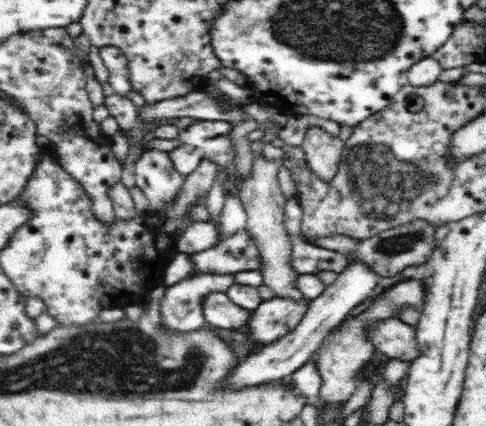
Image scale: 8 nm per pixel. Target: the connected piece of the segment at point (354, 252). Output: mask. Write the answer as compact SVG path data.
M416 218L410 224L398 226L390 231L383 231L380 235L366 240L354 240L346 236L326 236L316 238L312 245L318 248L333 250L345 254L349 260L361 260L367 264L378 276L388 278L402 272L408 266L418 266L425 263L440 241L435 241L436 228L423 218Z

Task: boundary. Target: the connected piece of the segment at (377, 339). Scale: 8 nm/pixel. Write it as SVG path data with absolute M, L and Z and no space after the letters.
M396 318L378 321L367 328L367 337L379 353L380 361L402 359L412 362L419 353L412 325Z

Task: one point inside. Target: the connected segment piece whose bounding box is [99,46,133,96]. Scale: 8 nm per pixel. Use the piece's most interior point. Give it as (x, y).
(117, 64)

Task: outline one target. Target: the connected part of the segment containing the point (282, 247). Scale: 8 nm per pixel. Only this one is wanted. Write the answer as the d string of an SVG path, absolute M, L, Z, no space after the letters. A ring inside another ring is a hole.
M263 155L253 156L252 173L250 173L250 178L243 182L239 196L246 213L248 213L246 232L252 236L257 246L257 252L260 253L260 261L262 261L260 272L263 284L269 286L275 292L276 297L310 302L295 287L295 280L299 274L290 266L293 244L288 228L284 224L287 200L282 194L280 182L278 182L278 172L281 168L281 160L268 160Z

